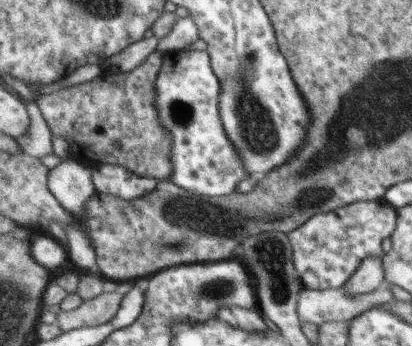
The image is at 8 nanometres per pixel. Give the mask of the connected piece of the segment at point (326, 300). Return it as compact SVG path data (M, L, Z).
M384 281L373 292L350 296L343 289L309 290L303 287L297 301L300 321L319 326L326 322L350 322L374 306L386 306L394 294Z

